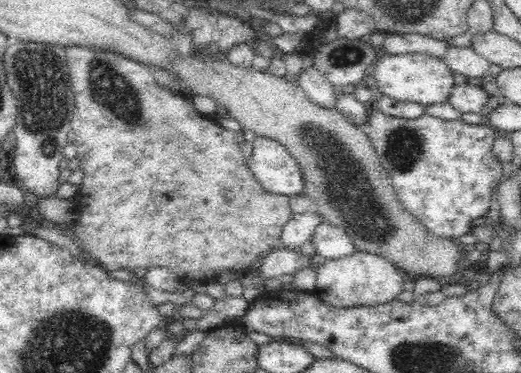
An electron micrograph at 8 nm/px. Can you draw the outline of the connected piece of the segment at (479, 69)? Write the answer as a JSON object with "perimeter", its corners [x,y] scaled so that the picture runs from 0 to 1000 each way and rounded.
{"perimeter":[[[864,126],[848,158],[864,193],[889,201],[891,209],[927,209],[937,201],[942,169],[900,126]]]}

